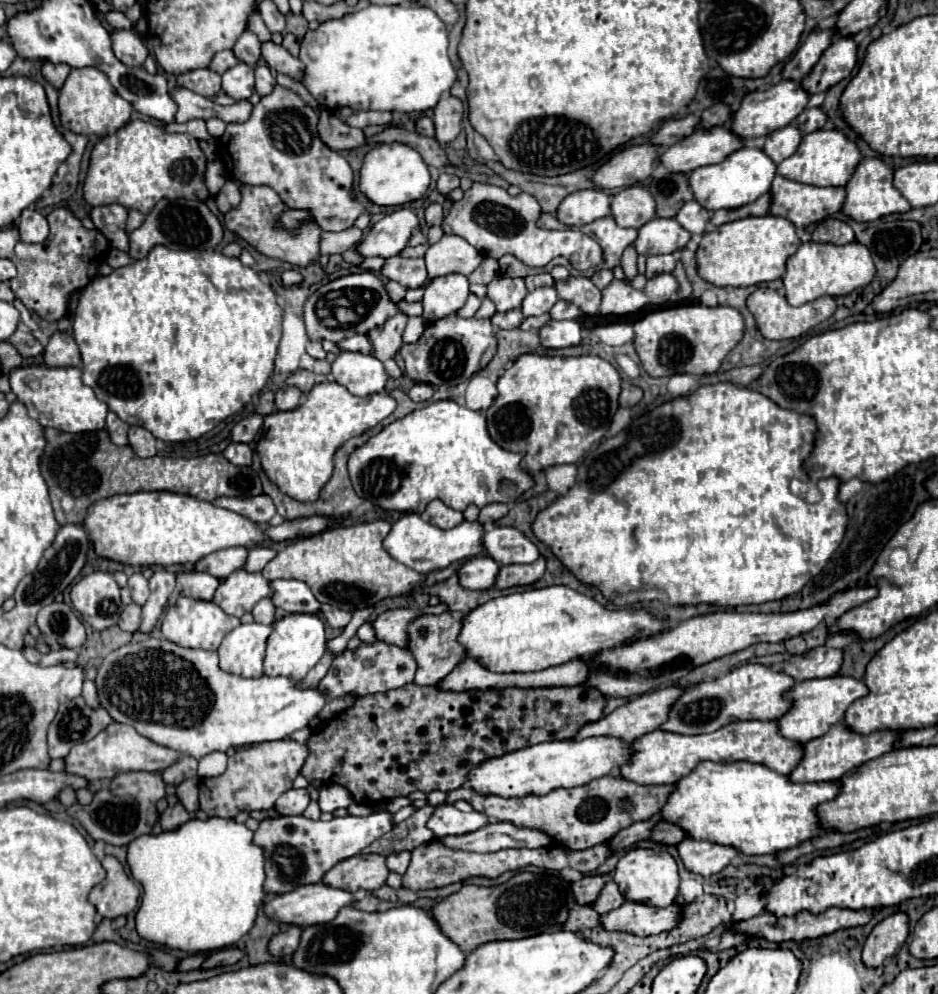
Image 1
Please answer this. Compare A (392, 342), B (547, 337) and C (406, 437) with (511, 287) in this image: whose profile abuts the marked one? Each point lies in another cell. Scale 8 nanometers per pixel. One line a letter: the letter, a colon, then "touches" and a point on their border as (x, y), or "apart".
A: apart
B: apart
C: apart

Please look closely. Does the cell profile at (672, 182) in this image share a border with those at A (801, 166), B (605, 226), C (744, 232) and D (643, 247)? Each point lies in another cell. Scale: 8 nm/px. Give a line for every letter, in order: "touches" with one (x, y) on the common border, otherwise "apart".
A: apart
B: apart
C: apart
D: touches (665, 217)

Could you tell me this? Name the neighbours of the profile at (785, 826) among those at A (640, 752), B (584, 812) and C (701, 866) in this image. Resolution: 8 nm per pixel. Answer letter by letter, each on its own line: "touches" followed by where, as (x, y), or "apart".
A: touches (734, 761)
B: touches (668, 798)
C: touches (714, 842)

